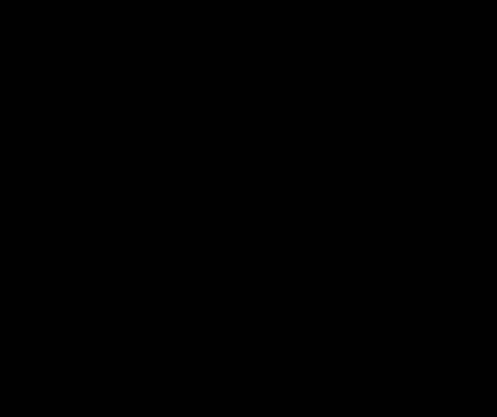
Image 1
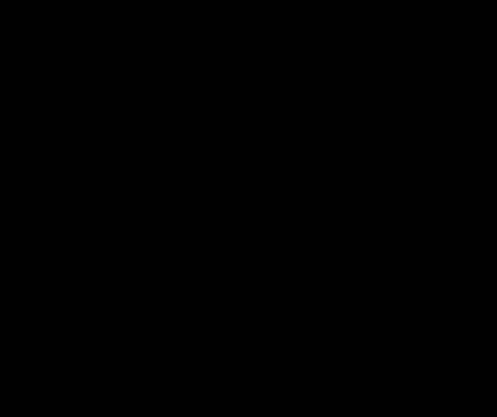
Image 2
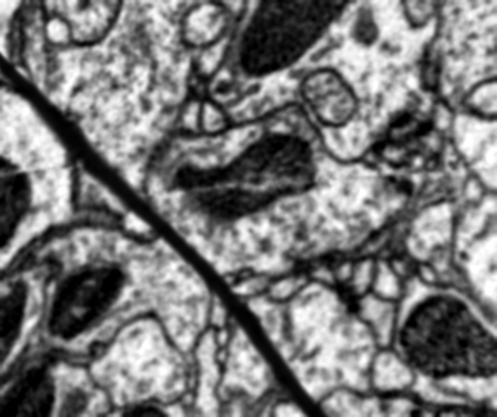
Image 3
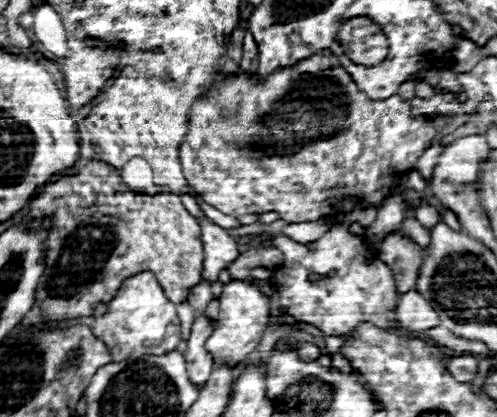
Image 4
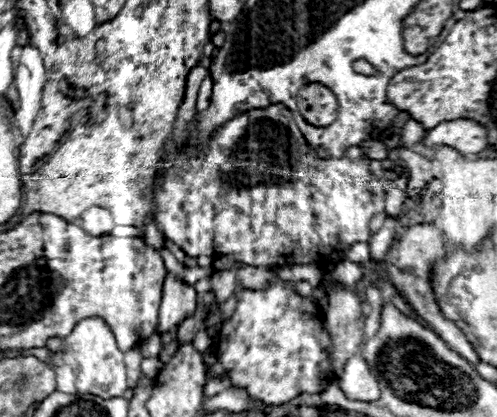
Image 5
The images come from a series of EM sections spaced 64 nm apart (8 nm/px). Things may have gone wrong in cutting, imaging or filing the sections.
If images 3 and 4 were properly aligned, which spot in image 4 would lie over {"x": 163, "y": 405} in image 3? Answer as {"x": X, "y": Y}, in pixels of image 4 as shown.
{"x": 159, "y": 358}

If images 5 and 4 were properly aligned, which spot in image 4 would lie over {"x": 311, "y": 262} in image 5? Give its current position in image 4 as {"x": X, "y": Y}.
{"x": 360, "y": 208}

